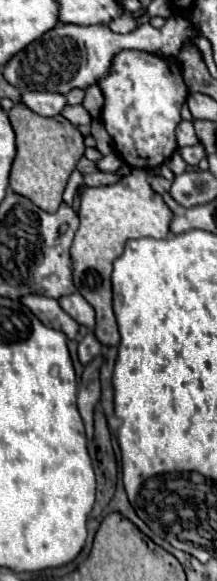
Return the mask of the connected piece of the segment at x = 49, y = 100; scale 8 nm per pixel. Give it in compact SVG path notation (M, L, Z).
M23 91L21 93L21 101L31 111L35 111L37 115L45 115L45 117L59 115L61 109L67 103L63 95L59 95L59 93L47 93L47 91Z

